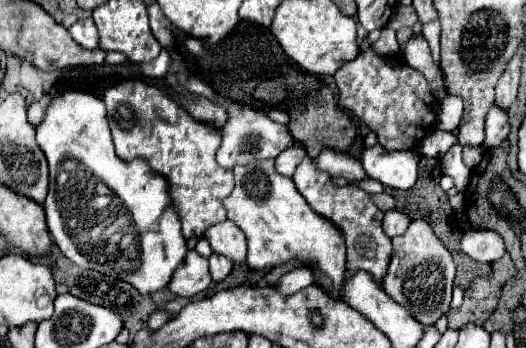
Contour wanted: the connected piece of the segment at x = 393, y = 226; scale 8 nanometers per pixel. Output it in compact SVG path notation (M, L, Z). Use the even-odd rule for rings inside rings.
M392 209L392 211L386 211L384 213L382 229L384 229L384 233L388 237L398 237L398 235L402 235L408 229L408 223L410 223L410 219L404 213Z

